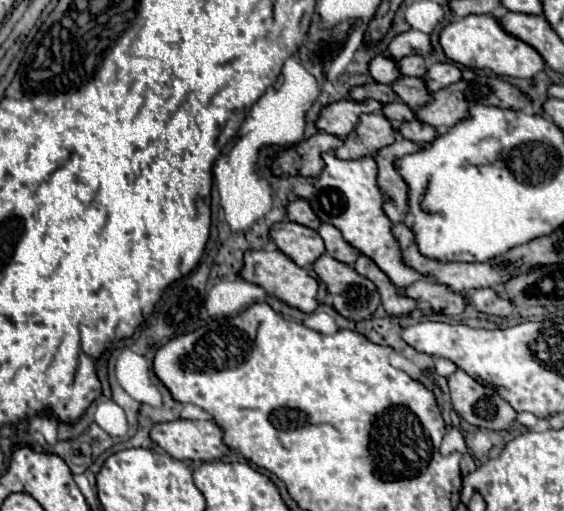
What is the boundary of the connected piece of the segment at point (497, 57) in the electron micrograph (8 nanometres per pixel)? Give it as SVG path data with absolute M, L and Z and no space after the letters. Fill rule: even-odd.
M466 16L450 22L440 32L440 46L452 62L466 68L490 68L498 76L532 78L546 66L542 56L532 46L506 34L494 16Z

